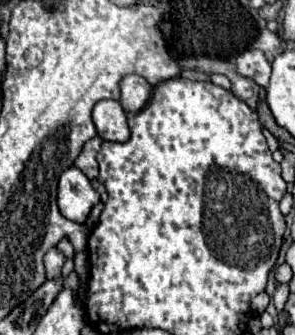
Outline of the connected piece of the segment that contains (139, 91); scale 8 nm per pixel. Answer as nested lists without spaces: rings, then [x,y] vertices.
[[[127,75],[125,79],[121,79],[119,87],[121,87],[119,103],[127,113],[141,111],[153,91],[153,87],[139,75]]]

